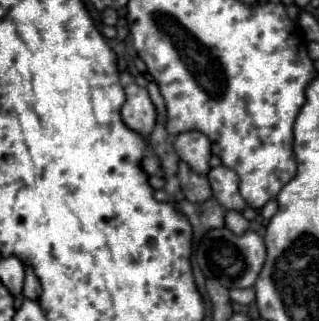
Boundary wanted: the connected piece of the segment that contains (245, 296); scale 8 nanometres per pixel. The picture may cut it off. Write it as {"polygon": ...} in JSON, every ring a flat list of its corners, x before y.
{"polygon":[[248,287,248,289,230,289,230,299,240,303,240,305,248,305,256,299,256,293,254,293,252,287]]}

